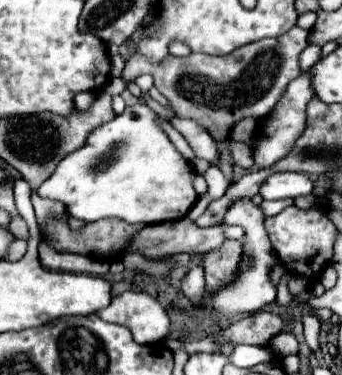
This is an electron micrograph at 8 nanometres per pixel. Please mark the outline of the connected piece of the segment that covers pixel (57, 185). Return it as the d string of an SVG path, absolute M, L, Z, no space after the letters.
M138 103L94 129L80 149L58 163L38 193L62 201L72 217L86 223L118 217L126 223L148 225L186 217L198 199L192 177L190 163L170 143L158 125L158 115L146 103Z

